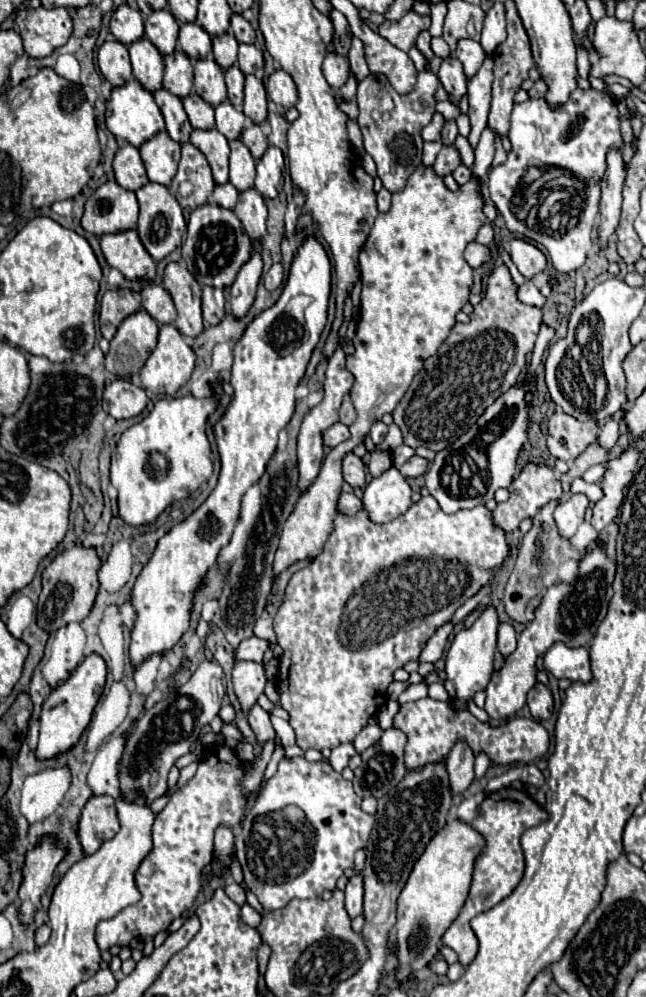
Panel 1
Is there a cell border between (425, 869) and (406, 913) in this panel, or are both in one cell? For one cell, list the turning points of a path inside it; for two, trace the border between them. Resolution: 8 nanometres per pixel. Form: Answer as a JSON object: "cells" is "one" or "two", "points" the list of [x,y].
{"cells":"one","points":[[413,910]]}

